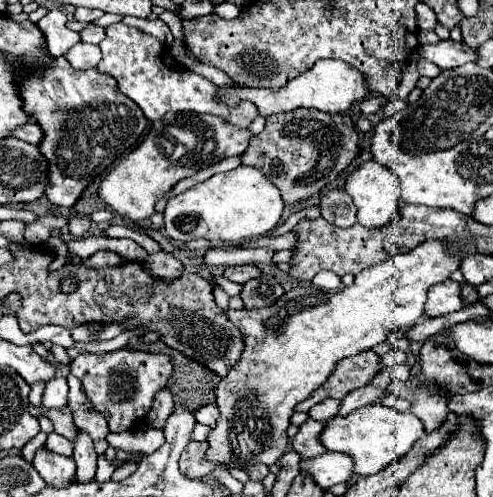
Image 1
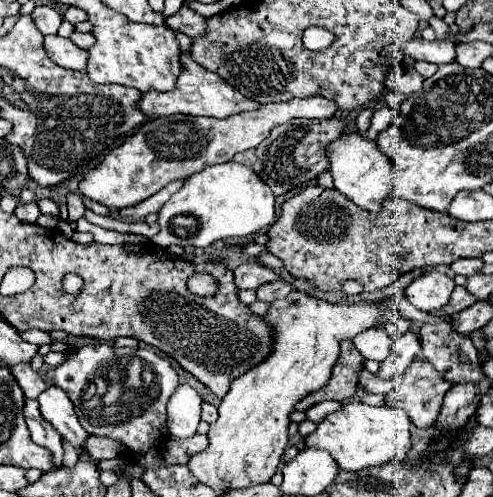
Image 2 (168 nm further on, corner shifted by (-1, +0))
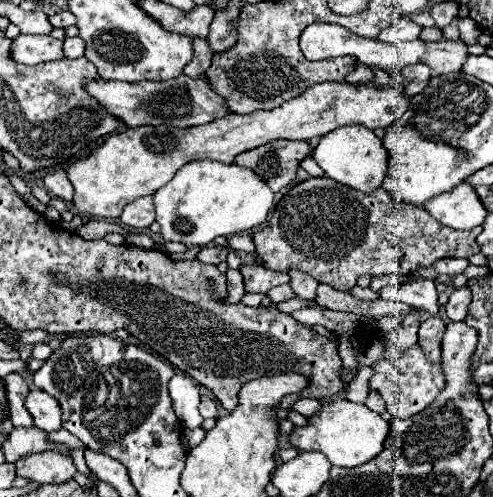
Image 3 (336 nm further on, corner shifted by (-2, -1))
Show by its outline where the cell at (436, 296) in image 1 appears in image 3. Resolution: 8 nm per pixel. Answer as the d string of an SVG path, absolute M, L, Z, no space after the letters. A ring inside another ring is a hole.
M418 278L412 282L404 282L398 286L386 286L380 290L380 298L394 300L400 304L410 304L418 310L426 310L430 314L438 312L438 292L436 282L428 278Z

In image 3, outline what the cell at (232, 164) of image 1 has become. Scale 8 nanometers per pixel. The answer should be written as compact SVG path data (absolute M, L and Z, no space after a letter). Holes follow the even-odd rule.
M144 196L144 198L138 198L132 204L128 204L118 220L120 220L120 224L124 224L132 230L148 228L154 222L154 200L152 200L152 196Z

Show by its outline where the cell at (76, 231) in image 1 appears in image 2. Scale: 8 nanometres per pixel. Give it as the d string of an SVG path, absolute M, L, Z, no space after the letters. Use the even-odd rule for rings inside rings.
M69 193L69 195L67 195L67 207L69 207L69 219L71 219L71 221L81 219L83 213L85 213L83 201L81 201L81 197L79 197L77 193Z

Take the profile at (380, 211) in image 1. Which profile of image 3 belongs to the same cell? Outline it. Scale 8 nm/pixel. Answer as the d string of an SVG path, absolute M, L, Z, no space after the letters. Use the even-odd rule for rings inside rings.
M340 126L334 132L328 132L320 138L312 156L328 178L364 194L380 188L388 174L388 152L382 140L370 128Z

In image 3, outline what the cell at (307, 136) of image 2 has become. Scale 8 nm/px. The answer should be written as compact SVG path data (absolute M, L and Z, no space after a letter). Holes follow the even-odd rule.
M276 140L238 154L234 162L262 176L272 192L280 192L294 182L300 162L312 156L312 152L314 148L306 140Z

